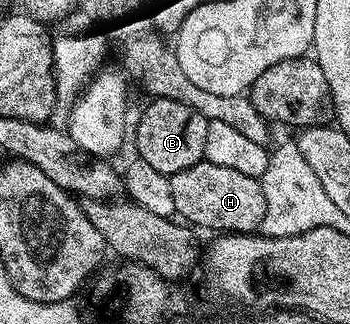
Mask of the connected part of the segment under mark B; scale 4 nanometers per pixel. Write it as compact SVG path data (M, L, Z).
M151 98L149 102L138 119L138 128L132 131L132 143L134 139L138 146L137 158L169 176L203 162L206 158L204 145L208 142L210 120L196 113L196 109L188 109L188 105L180 105L180 101Z

